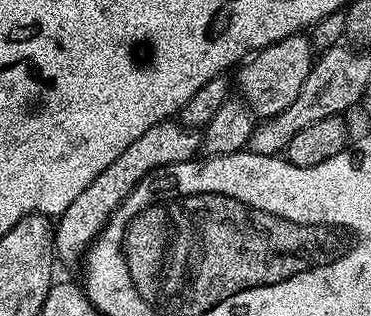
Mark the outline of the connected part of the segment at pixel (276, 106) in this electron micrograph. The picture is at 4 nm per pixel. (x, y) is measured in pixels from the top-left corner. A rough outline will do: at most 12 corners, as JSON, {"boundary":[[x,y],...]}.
{"boundary":[[290,35],[238,68],[260,120],[297,101],[313,44]]}

